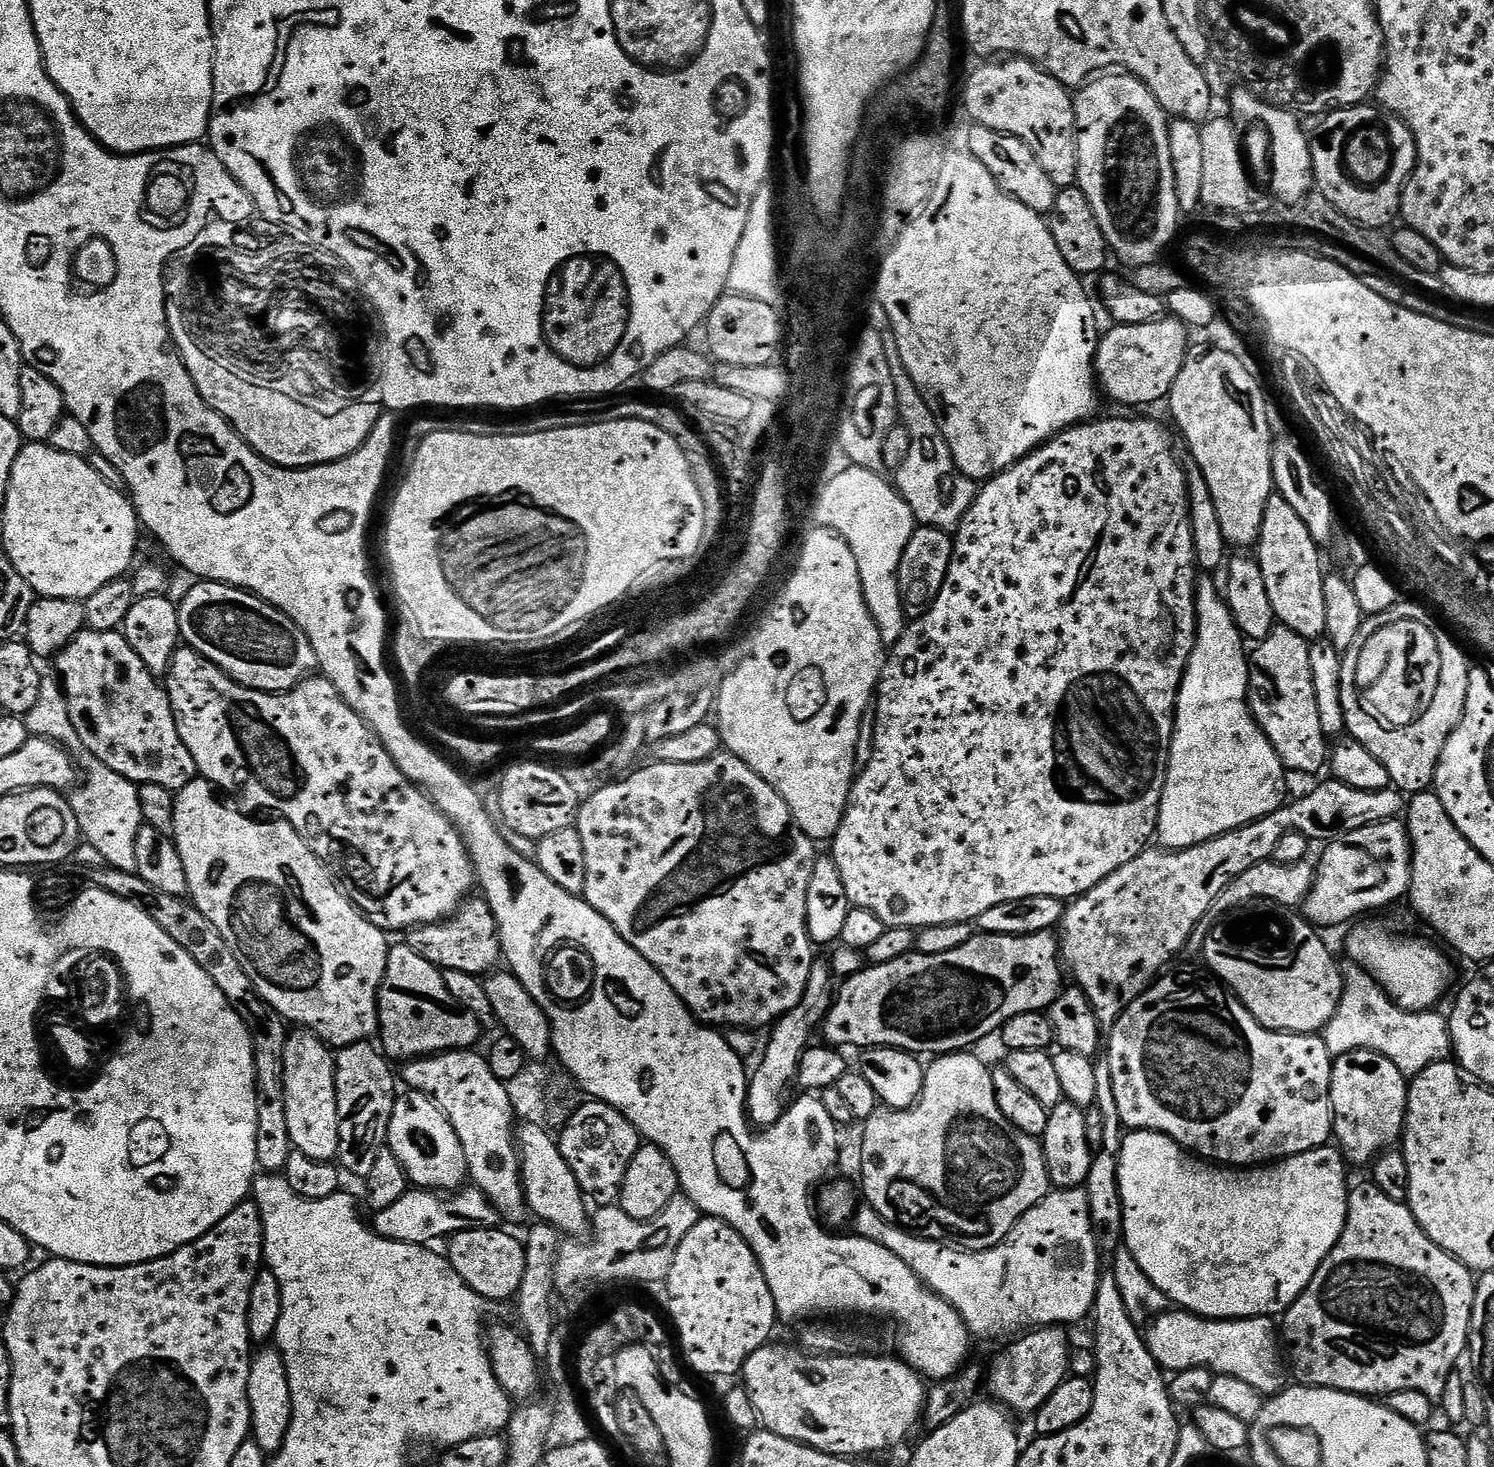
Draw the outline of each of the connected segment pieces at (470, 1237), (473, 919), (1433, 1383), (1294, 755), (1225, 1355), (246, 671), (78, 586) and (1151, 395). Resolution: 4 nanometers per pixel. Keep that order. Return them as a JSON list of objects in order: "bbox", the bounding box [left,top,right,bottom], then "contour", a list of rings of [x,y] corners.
[{"bbox":[446,1226,526,1302],"contour":[[[500,1226],[486,1228],[471,1228],[458,1232],[447,1241],[446,1255],[452,1264],[452,1269],[480,1296],[485,1302],[492,1300],[508,1300],[519,1293],[522,1278],[526,1274],[525,1241],[508,1232],[503,1232]]]},{"bbox":[406,898,502,978],"contour":[[[483,898],[477,899],[478,901],[472,899],[465,899],[453,916],[449,916],[447,920],[441,923],[421,924],[413,927],[406,936],[406,943],[410,946],[410,950],[414,950],[414,954],[426,958],[426,962],[430,962],[435,968],[441,970],[465,972],[477,978],[491,973],[497,967],[496,959],[500,960],[502,956],[500,932],[496,929],[496,919],[490,910],[487,900]]]},{"bbox":[1282,1182,1478,1402],"contour":[[[1365,1182],[1351,1189],[1348,1194],[1348,1217],[1346,1218],[1346,1226],[1342,1230],[1342,1234],[1338,1238],[1338,1242],[1334,1246],[1334,1250],[1330,1250],[1330,1254],[1322,1262],[1322,1266],[1318,1266],[1318,1270],[1314,1274],[1314,1278],[1306,1286],[1304,1293],[1299,1296],[1294,1303],[1288,1307],[1287,1312],[1282,1316],[1282,1344],[1286,1349],[1286,1356],[1292,1359],[1292,1368],[1296,1371],[1297,1381],[1303,1382],[1305,1385],[1314,1388],[1333,1388],[1339,1392],[1354,1392],[1358,1396],[1367,1396],[1369,1398],[1384,1398],[1390,1392],[1397,1392],[1398,1390],[1419,1390],[1420,1393],[1426,1394],[1426,1398],[1430,1398],[1434,1402],[1440,1401],[1442,1394],[1446,1394],[1446,1382],[1450,1378],[1452,1372],[1457,1371],[1458,1365],[1456,1363],[1460,1360],[1460,1355],[1465,1355],[1468,1346],[1468,1330],[1472,1327],[1472,1311],[1474,1310],[1474,1298],[1476,1297],[1476,1286],[1478,1280],[1474,1275],[1472,1269],[1467,1268],[1465,1264],[1460,1261],[1457,1256],[1450,1255],[1446,1250],[1442,1250],[1442,1246],[1435,1244],[1425,1232],[1422,1226],[1414,1218],[1411,1208],[1403,1200],[1395,1200],[1394,1198],[1386,1198],[1386,1194],[1382,1194],[1382,1190],[1378,1190],[1378,1186],[1371,1182]]]},{"bbox":[1248,626,1330,773],"contour":[[[1277,626],[1250,652],[1248,706],[1289,773],[1316,772],[1330,760],[1330,744],[1318,718],[1318,698],[1314,698],[1308,645],[1294,630]]]},{"bbox":[1147,1310,1286,1394],"contour":[[[1165,1310],[1147,1328],[1148,1349],[1165,1373],[1208,1368],[1216,1376],[1238,1378],[1261,1394],[1275,1394],[1285,1387],[1286,1381],[1280,1377],[1282,1344],[1275,1319],[1251,1316],[1249,1320],[1210,1320],[1183,1310]]]},{"bbox":[179,582,317,692],"contour":[[[196,582],[192,589],[179,601],[180,634],[183,643],[198,654],[202,654],[243,688],[253,688],[255,692],[289,692],[302,681],[309,679],[317,671],[314,646],[310,646],[308,635],[274,606],[270,606],[262,598],[232,588],[229,584]]]},{"bbox":[2,442,142,602],"contour":[[[44,442],[25,443],[21,447],[18,458],[12,467],[10,482],[8,483],[8,493],[6,494],[6,502],[2,505],[2,512],[4,512],[3,555],[8,556],[10,562],[14,562],[18,574],[22,574],[22,578],[26,578],[26,582],[30,582],[30,586],[36,592],[37,597],[49,600],[78,600],[83,602],[90,599],[94,594],[98,594],[98,590],[102,590],[102,586],[121,579],[127,573],[124,571],[128,567],[130,567],[129,569],[133,567],[132,559],[136,556],[136,543],[140,540],[140,532],[142,536],[142,525],[140,517],[136,514],[136,507],[134,507],[131,499],[121,489],[103,480],[92,468],[91,463],[83,456],[62,454]]]},{"bbox":[1096,318,1189,404],"contour":[[[1161,318],[1145,324],[1116,324],[1108,333],[1099,337],[1096,346],[1096,379],[1098,388],[1105,397],[1117,400],[1120,404],[1156,404],[1167,397],[1172,388],[1174,378],[1182,370],[1185,360],[1189,359],[1188,352],[1189,329],[1181,320]]]}]

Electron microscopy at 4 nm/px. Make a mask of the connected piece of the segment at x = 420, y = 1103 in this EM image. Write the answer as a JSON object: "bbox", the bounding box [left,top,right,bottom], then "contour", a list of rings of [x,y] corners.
{"bbox":[387,1090,469,1190],"contour":[[[411,1090],[397,1095],[396,1105],[392,1111],[390,1118],[390,1126],[388,1127],[387,1147],[398,1158],[398,1162],[403,1166],[404,1171],[408,1174],[408,1179],[417,1189],[420,1190],[452,1190],[461,1182],[469,1179],[468,1163],[464,1157],[462,1150],[462,1142],[458,1138],[458,1134],[454,1130],[454,1126],[450,1126],[448,1117],[442,1114],[442,1110],[434,1101],[423,1096],[420,1092]]]}

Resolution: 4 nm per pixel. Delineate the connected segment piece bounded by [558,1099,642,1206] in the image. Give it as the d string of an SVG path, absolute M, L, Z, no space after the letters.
M589 1099L581 1103L580 1109L576 1111L569 1120L564 1123L563 1128L558 1132L558 1145L562 1158L570 1166L570 1170L576 1175L576 1180L580 1183L580 1190L585 1197L592 1196L600 1206L612 1206L617 1203L618 1189L624 1180L624 1170L628 1167L628 1160L632 1157L633 1150L640 1147L642 1137L639 1132L629 1131L629 1148L624 1148L620 1152L620 1157L613 1164L608 1164L608 1159L612 1156L612 1128L608 1124L625 1123L625 1118L617 1108L612 1108L608 1104L603 1104L600 1100Z

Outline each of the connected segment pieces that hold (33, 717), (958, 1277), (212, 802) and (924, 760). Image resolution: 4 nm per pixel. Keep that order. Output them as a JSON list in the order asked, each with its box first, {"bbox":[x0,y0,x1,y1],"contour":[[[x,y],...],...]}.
[{"bbox":[26,675,144,873],"contour":[[[41,675],[38,706],[28,712],[26,719],[29,737],[53,740],[61,748],[68,749],[79,771],[83,777],[84,774],[86,776],[86,782],[77,785],[67,797],[67,802],[78,819],[81,837],[105,859],[103,861],[109,867],[137,873],[137,836],[144,827],[139,785],[108,766],[100,772],[102,760],[80,741],[68,709],[68,698],[55,675]]]},{"bbox":[854,1190,1090,1337],"contour":[[[1064,1190],[1049,1191],[1020,1217],[1001,1244],[981,1252],[961,1250],[945,1246],[939,1240],[915,1236],[898,1224],[886,1222],[867,1206],[855,1209],[854,1232],[898,1254],[917,1278],[958,1310],[973,1337],[1004,1336],[1007,1332],[1039,1330],[1045,1326],[1069,1326],[1083,1316],[1085,1319],[1090,1312],[1086,1296],[1084,1300],[1084,1264],[1080,1260],[1068,1264],[1068,1248],[1074,1247],[1076,1240],[1090,1236],[1085,1197],[1072,1196],[1076,1195]]]},{"bbox":[170,778,390,1050],"contour":[[[203,778],[189,782],[185,788],[175,793],[175,797],[174,830],[170,834],[171,839],[176,841],[176,849],[184,865],[189,870],[196,871],[197,868],[200,871],[197,876],[195,873],[188,881],[190,899],[198,910],[202,910],[202,914],[206,914],[206,918],[210,918],[210,922],[214,922],[214,926],[218,926],[218,930],[222,930],[222,938],[226,938],[226,942],[230,942],[238,962],[242,962],[242,970],[246,970],[246,974],[250,974],[250,982],[254,982],[261,998],[279,1016],[284,1017],[289,1025],[307,1028],[309,1032],[314,1033],[317,1038],[333,1049],[339,1050],[351,1044],[367,1041],[368,1035],[371,1032],[373,1035],[378,1028],[378,985],[383,981],[384,965],[388,963],[390,940],[384,929],[371,924],[368,917],[352,903],[346,895],[345,889],[338,883],[337,877],[330,871],[329,865],[319,860],[308,849],[306,842],[301,838],[294,825],[287,822],[259,824],[258,821],[251,820],[250,817],[243,816],[242,813],[235,812],[232,808],[227,808],[219,800],[221,797],[214,791],[213,784]]]},{"bbox":[830,418,1198,930],"contour":[[[1093,418],[1058,433],[1005,472],[997,472],[977,491],[971,506],[955,529],[950,570],[946,574],[946,582],[942,582],[942,590],[938,598],[934,598],[926,614],[915,617],[905,627],[900,640],[891,645],[890,655],[885,659],[878,685],[878,695],[874,700],[876,720],[874,719],[872,733],[872,759],[863,765],[862,771],[853,779],[852,792],[848,795],[848,808],[844,811],[836,835],[830,841],[832,847],[830,859],[834,862],[834,866],[838,866],[838,875],[842,878],[842,887],[846,890],[849,905],[853,908],[870,910],[870,914],[878,914],[885,928],[919,930],[947,924],[972,924],[979,916],[986,914],[990,906],[1002,906],[1002,902],[1014,902],[1022,898],[1049,896],[1071,902],[1076,897],[1083,896],[1094,886],[1098,886],[1098,882],[1114,874],[1114,870],[1126,866],[1126,862],[1138,858],[1138,854],[1142,854],[1149,847],[1148,839],[1151,841],[1155,837],[1158,810],[1162,802],[1162,790],[1168,769],[1172,722],[1176,719],[1176,695],[1196,641],[1195,584],[1198,579],[1198,565],[1188,510],[1188,483],[1184,477],[1181,461],[1179,459],[1176,461],[1176,456],[1172,453],[1172,440],[1168,437],[1167,430],[1158,421],[1100,419]]]}]

